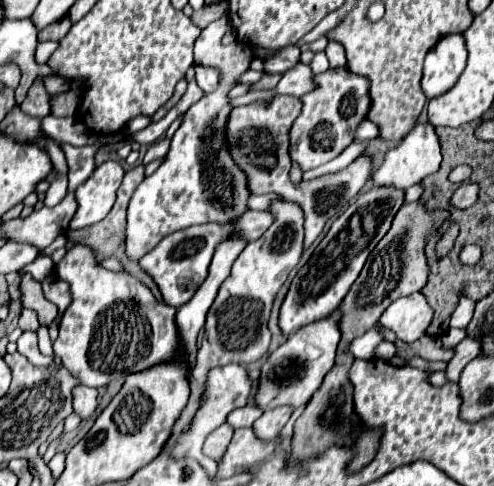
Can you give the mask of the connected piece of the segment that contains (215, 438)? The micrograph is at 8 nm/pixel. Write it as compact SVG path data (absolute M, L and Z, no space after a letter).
M223 423L213 433L209 433L209 437L205 439L205 445L203 445L203 453L209 455L213 461L219 461L231 441L231 435L233 435L233 429L227 423Z

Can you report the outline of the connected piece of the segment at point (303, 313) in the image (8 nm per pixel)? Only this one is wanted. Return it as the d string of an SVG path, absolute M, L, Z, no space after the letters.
M373 187L335 219L335 223L331 225L323 241L317 245L311 259L297 271L281 303L279 329L283 331L283 335L295 333L301 325L325 319L339 307L353 281L359 277L359 271L363 269L369 253L389 231L391 221L401 205L403 191L393 187Z

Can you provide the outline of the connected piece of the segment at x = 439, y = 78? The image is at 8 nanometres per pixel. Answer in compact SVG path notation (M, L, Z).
M463 35L441 37L439 43L425 57L425 73L421 89L427 101L439 97L441 93L447 93L461 77L465 65L467 65L467 49Z

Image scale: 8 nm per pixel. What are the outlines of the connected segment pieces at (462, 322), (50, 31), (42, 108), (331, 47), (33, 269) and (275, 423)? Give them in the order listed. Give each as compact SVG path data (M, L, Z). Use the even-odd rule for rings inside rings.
M461 298L450 318L450 327L466 328L469 325L469 321L471 321L473 309L475 309L475 303L471 299Z
M63 17L61 21L55 21L55 23L47 25L43 31L39 31L37 39L39 39L39 41L47 41L47 39L55 39L55 41L59 41L61 37L67 35L69 27L71 27L71 21L69 21L67 17Z
M37 79L31 85L25 101L19 107L21 107L21 111L25 115L31 115L31 117L45 117L45 115L49 115L49 93L45 91L41 79Z
M329 41L325 53L327 53L327 59L329 59L329 65L331 67L343 67L347 65L347 59L345 59L345 53L341 49L341 45L335 45L337 41Z
M39 256L19 271L19 276L22 277L25 273L30 273L32 277L42 282L47 276L49 276L54 270L54 263L49 256Z
M279 407L279 409L273 409L273 411L269 411L269 413L263 413L263 415L255 421L255 425L253 425L257 437L259 437L261 441L269 441L269 439L277 437L279 431L281 431L281 429L285 427L285 423L289 421L291 413L293 413L291 407Z

